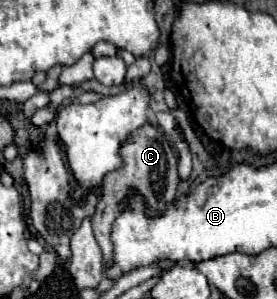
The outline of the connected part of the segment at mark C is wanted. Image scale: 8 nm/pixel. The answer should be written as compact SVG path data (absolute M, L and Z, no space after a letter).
M144 124L134 130L134 134L128 136L128 140L120 146L120 158L122 166L118 170L112 170L104 176L100 186L100 198L96 204L96 212L92 216L92 228L96 234L96 240L102 248L104 260L110 260L112 256L112 242L110 242L110 226L116 220L116 214L124 208L124 200L132 190L138 190L148 198L148 214L158 214L164 210L164 206L176 196L178 186L178 168L176 168L176 154L164 136L164 130L154 124Z

